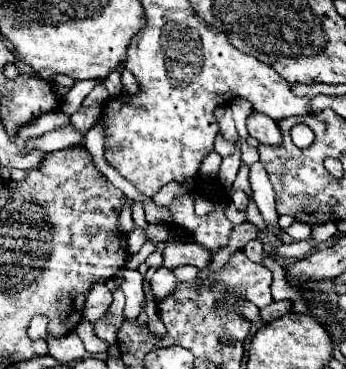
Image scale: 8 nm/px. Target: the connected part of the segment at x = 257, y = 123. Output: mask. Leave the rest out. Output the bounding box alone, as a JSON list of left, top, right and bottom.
[246,113,282,145]

